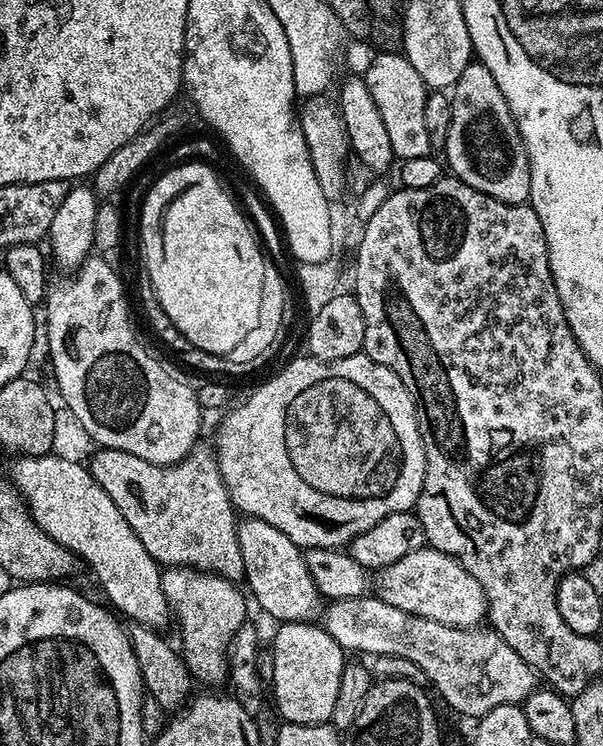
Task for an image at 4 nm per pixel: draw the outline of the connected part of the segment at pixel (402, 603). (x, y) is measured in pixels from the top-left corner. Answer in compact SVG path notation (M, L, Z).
M425 546L414 550L414 554L406 554L406 558L394 562L394 566L379 569L375 576L375 595L382 602L390 602L390 606L398 606L398 610L406 610L406 614L418 614L418 618L455 628L479 628L485 623L486 594L482 586L478 586L478 578L467 572L453 556Z

